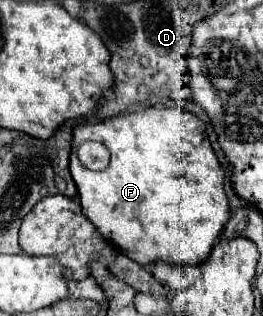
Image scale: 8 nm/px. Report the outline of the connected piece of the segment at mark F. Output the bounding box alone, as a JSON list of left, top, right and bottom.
[71,107,229,265]

